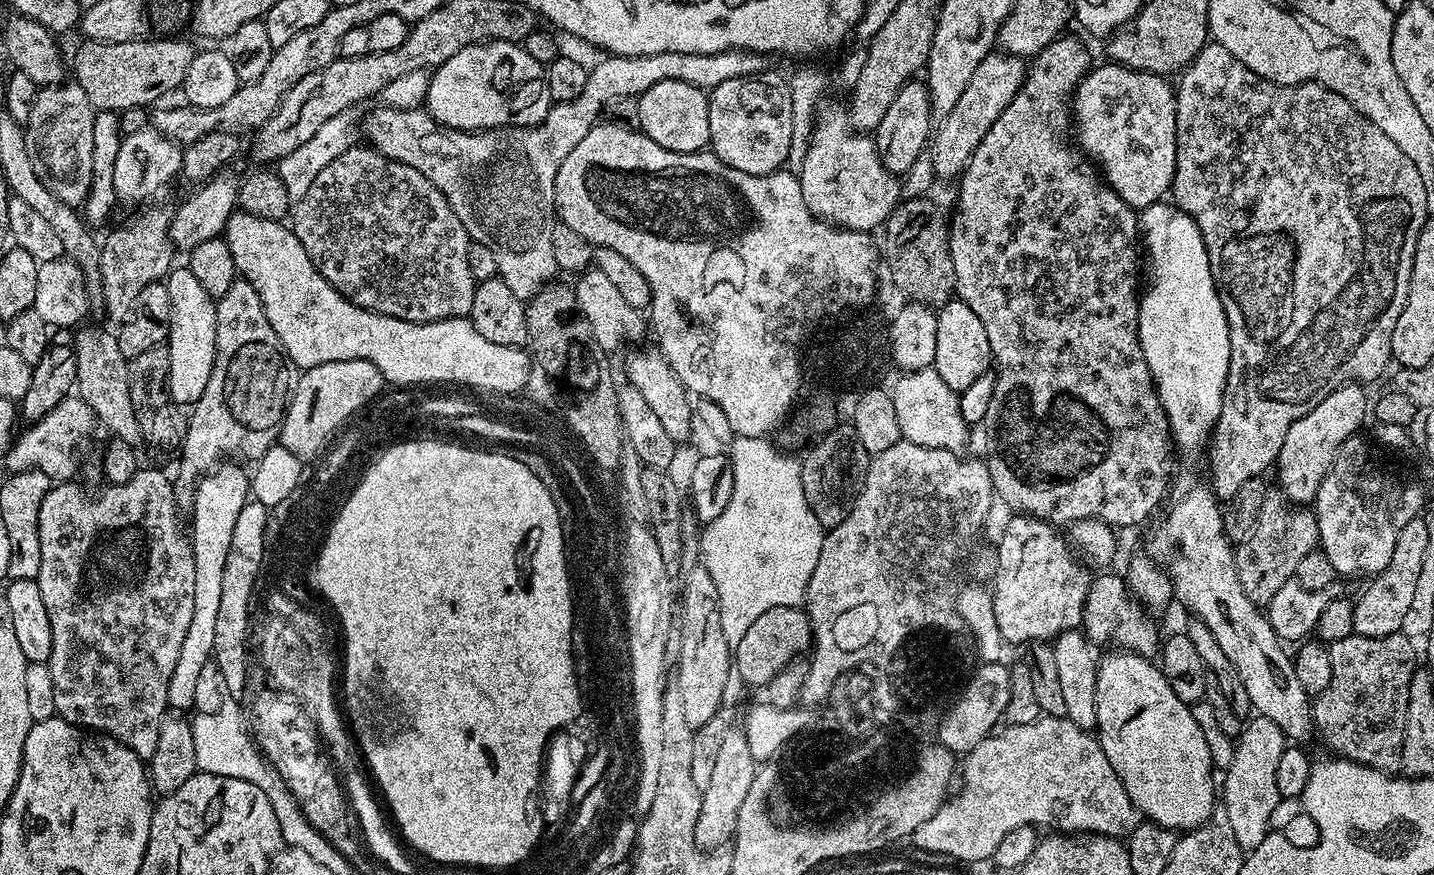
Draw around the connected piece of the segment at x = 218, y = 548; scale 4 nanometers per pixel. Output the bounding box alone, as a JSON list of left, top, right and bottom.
[168,463,250,709]

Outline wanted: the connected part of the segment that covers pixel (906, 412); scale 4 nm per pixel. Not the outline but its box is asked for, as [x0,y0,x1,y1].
[890,367,970,453]

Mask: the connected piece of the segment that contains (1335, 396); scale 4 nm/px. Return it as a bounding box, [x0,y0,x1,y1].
[1274,382,1366,506]

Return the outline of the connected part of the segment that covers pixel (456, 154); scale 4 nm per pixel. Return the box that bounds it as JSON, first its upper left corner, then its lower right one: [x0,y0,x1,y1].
[368,50,768,298]

